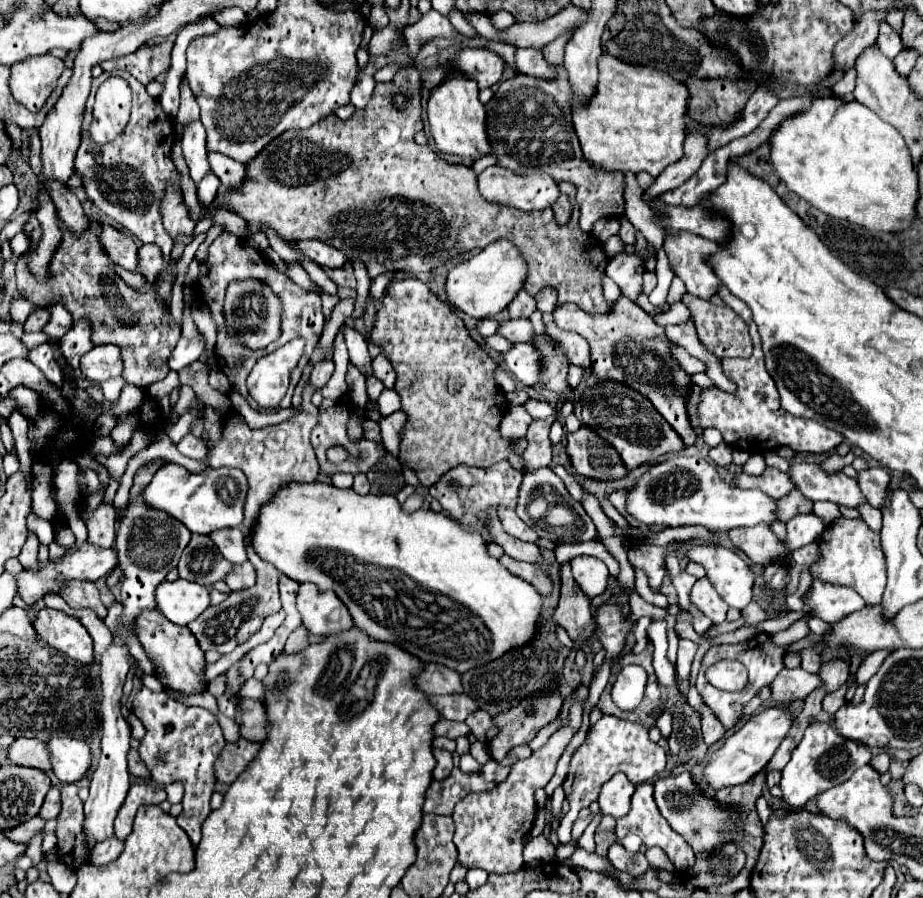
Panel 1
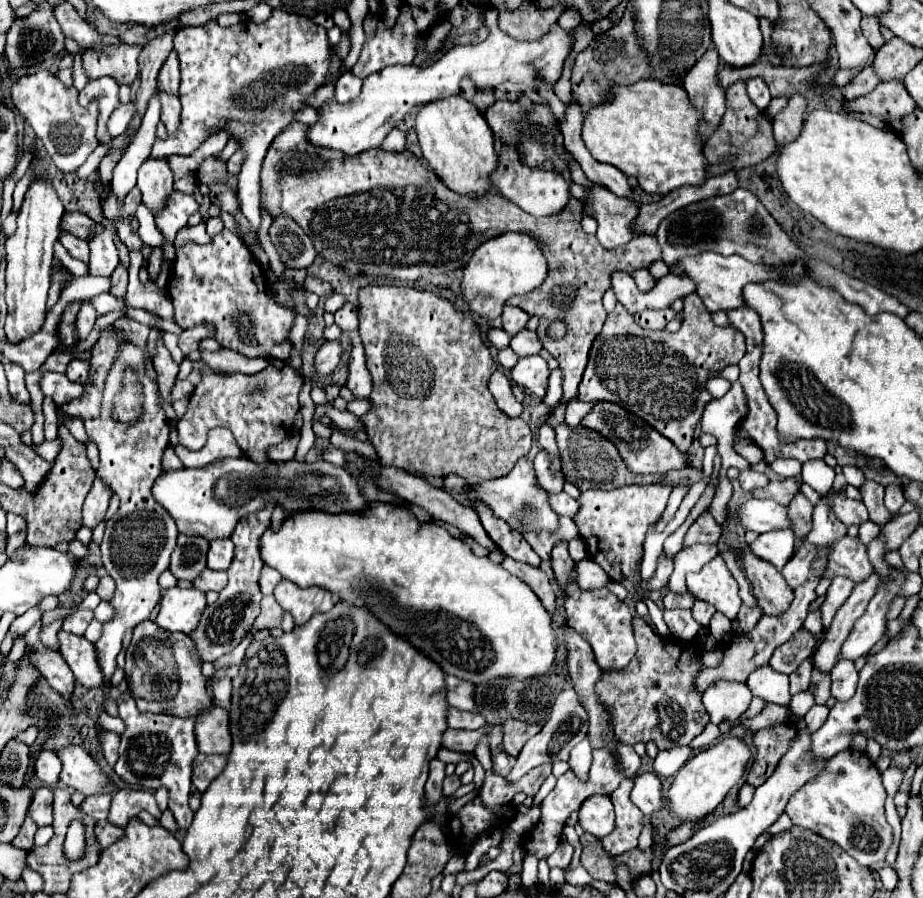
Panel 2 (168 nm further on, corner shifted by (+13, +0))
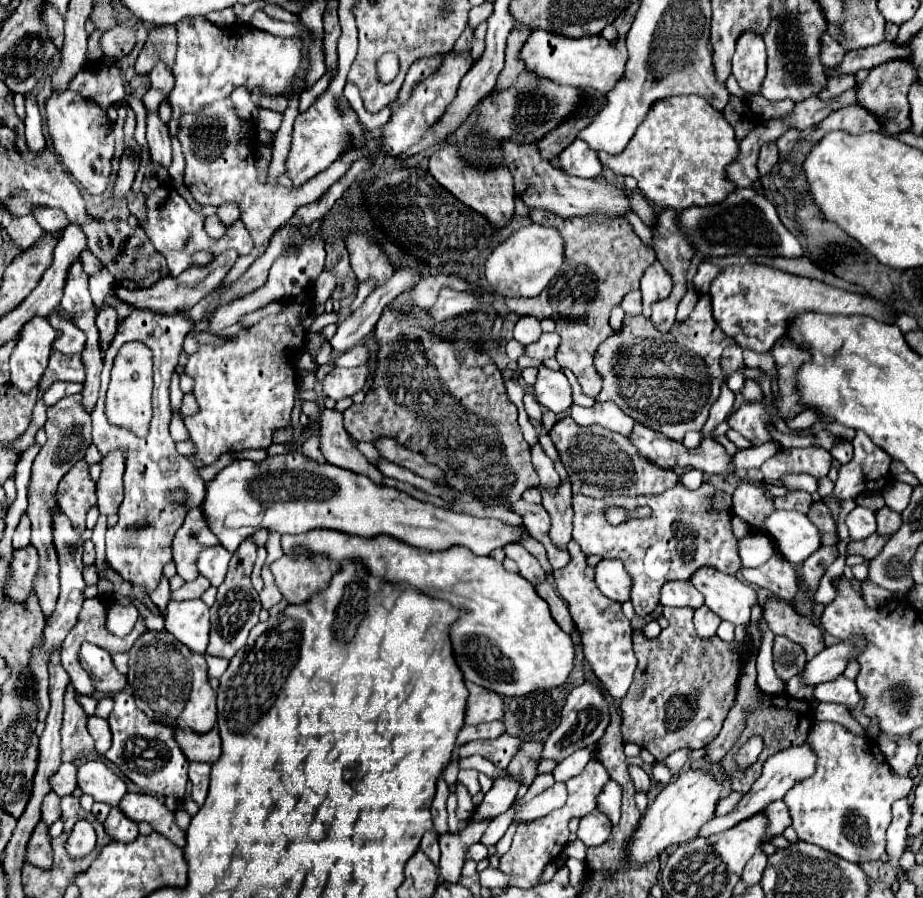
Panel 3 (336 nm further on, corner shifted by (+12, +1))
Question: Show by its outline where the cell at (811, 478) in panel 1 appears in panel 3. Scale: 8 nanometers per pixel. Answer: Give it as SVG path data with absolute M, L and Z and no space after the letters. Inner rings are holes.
M855 507L847 515L847 527L849 527L851 539L855 539L855 541L865 539L865 537L869 537L871 533L877 531L875 513L871 509L865 509L865 507Z

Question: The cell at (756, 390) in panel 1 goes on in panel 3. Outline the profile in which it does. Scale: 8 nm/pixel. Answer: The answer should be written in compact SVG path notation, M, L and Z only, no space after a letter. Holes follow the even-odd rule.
M817 447L785 449L767 459L761 467L767 481L781 481L787 473L807 473L815 479L827 477L831 469L831 455L825 449Z

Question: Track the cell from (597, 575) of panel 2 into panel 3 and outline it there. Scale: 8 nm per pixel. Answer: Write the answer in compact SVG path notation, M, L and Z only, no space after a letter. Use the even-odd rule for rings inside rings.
M619 559L601 561L597 565L595 583L603 595L617 603L625 603L631 599L631 577L623 569L623 563L619 563Z

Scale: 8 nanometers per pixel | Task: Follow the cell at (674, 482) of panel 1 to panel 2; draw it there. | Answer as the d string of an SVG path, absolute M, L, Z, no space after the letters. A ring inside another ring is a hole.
M748 498L738 508L736 518L744 530L754 530L758 534L776 530L776 528L790 528L786 508L780 506L778 502L770 502L770 500Z

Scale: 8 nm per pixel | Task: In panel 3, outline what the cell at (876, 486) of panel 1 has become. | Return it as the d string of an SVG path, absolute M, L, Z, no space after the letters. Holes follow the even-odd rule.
M889 507L879 509L875 515L877 515L877 533L879 535L893 535L895 531L899 531L899 525L903 523L901 513L891 511Z

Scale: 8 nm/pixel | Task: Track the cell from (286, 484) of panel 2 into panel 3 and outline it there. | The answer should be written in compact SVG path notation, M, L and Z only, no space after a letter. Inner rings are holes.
M301 451L267 457L259 463L249 459L233 461L207 483L203 513L207 525L211 525L211 531L229 553L235 553L243 539L261 527L279 533L333 529L363 539L387 535L425 551L467 547L481 557L487 557L493 549L501 549L509 543L519 543L521 535L527 533L523 527L507 525L497 519L479 519L455 513L447 507L417 501L403 491L377 485L365 475L329 463L319 465L307 459Z

